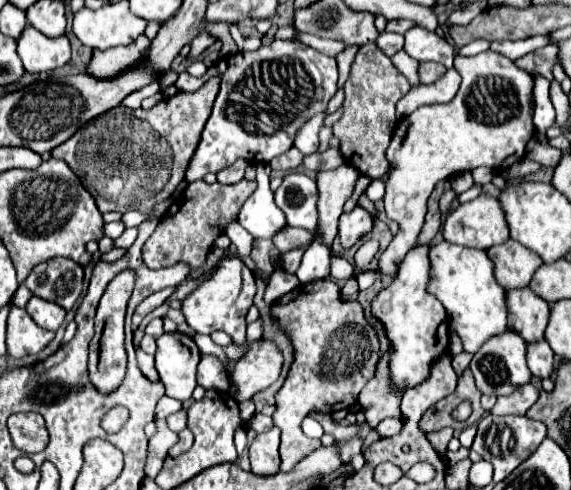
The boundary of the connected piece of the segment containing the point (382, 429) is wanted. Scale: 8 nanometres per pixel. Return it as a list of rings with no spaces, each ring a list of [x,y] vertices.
[[[389,419],[382,420],[374,430],[378,432],[380,438],[390,438],[390,436],[394,436],[394,434],[399,434],[402,428],[403,423],[401,420]]]

